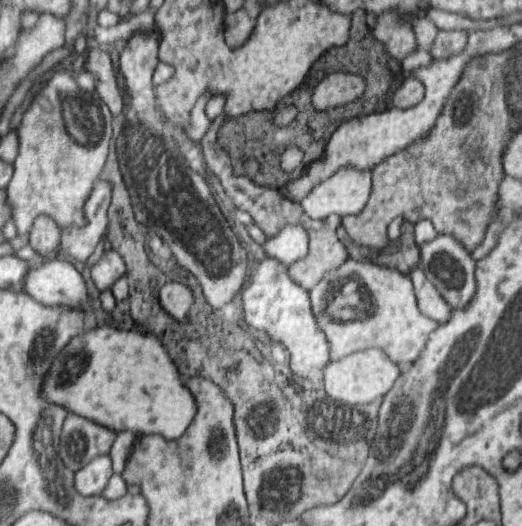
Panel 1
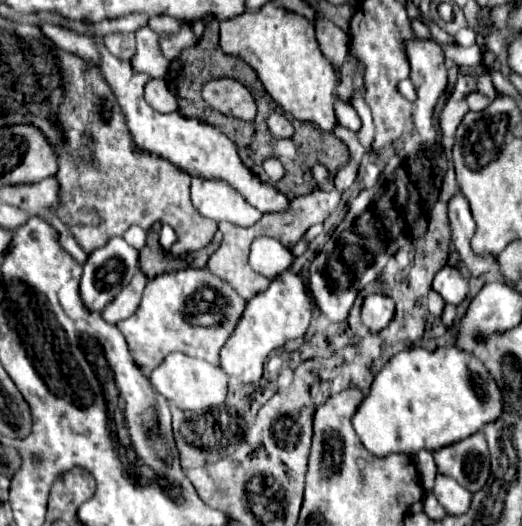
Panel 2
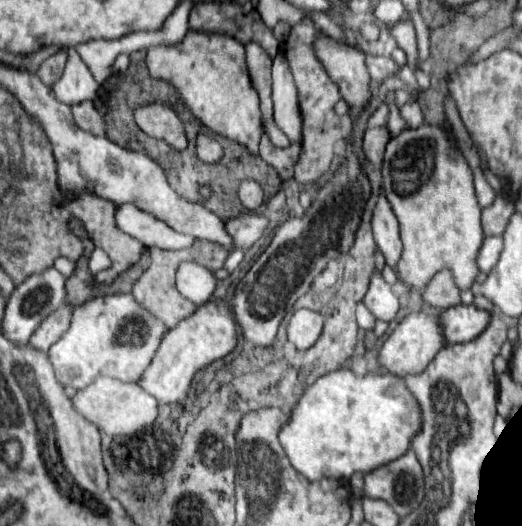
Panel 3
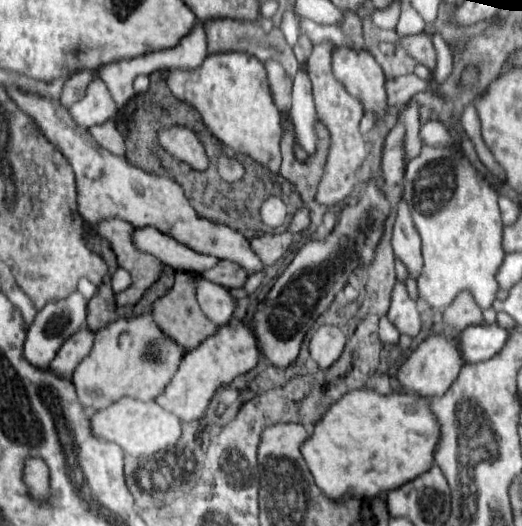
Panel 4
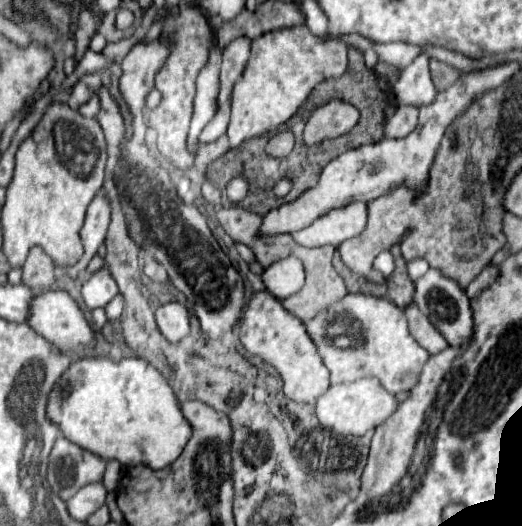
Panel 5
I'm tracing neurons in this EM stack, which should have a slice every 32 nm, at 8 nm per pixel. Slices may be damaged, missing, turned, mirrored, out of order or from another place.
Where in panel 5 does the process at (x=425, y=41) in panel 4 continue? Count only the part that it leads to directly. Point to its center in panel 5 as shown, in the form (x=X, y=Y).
(x=87, y=23)

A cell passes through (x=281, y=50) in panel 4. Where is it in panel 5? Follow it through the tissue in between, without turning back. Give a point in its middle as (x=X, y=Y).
(x=272, y=14)

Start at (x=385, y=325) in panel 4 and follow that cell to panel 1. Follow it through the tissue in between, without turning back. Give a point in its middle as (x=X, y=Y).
(x=120, y=289)

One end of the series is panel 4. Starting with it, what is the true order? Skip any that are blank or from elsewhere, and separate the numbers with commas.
4, 3, 5, 2, 1

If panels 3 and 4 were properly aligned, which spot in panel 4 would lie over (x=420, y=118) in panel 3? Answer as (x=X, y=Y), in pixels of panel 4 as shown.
(x=441, y=136)

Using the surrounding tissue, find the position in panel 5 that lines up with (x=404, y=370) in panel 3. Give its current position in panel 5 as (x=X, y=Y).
(x=72, y=354)

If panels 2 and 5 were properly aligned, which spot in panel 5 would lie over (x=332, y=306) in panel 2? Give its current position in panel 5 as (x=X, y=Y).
(x=216, y=321)

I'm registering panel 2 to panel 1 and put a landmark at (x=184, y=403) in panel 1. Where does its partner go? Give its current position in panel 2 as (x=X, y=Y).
(x=366, y=418)

